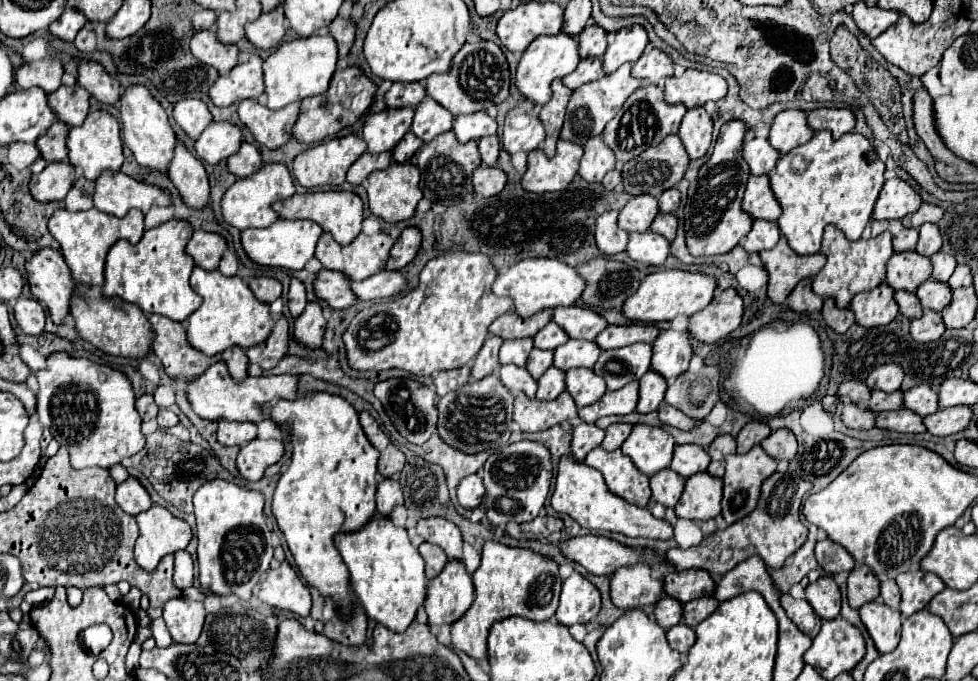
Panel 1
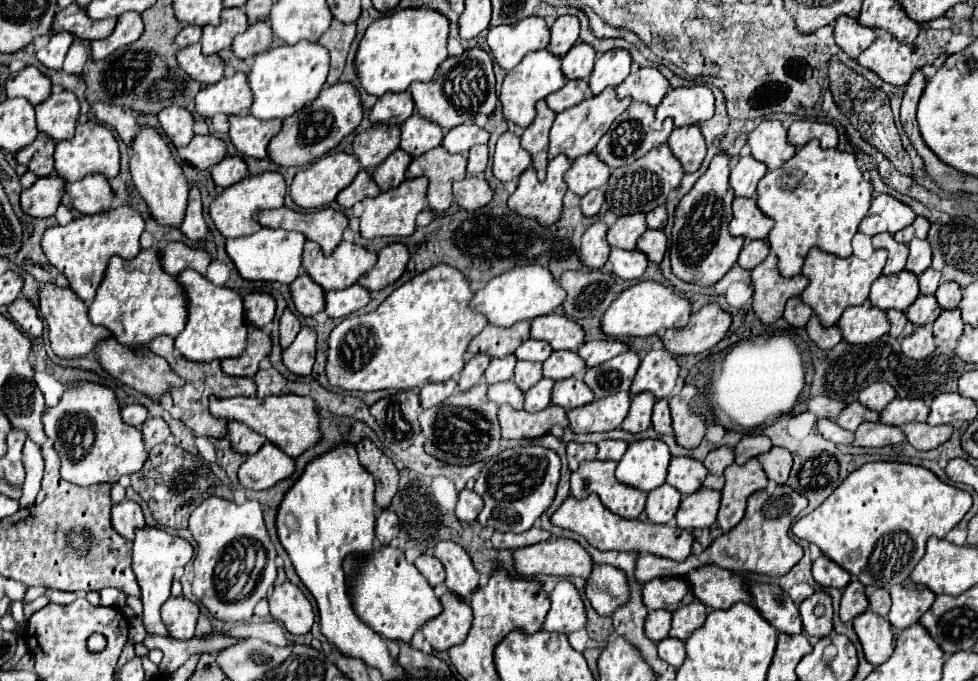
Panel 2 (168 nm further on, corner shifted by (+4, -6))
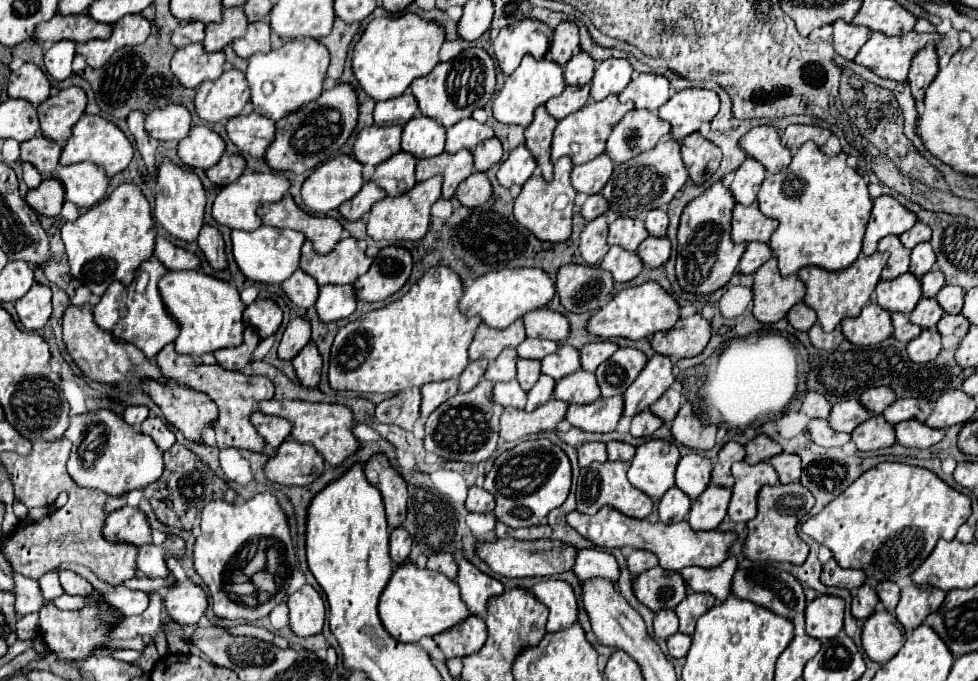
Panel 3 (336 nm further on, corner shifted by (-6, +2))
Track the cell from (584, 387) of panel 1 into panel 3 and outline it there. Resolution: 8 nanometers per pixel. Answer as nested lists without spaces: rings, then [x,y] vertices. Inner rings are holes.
[[[584,370],[560,378],[554,388],[554,398],[564,400],[568,404],[578,404],[578,402],[588,404],[598,400],[598,396],[600,396],[600,386],[596,384],[594,372],[584,372]]]

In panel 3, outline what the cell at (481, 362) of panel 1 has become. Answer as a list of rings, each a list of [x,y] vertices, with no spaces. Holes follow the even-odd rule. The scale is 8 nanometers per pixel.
[[[486,358],[472,360],[472,362],[466,366],[466,370],[460,374],[460,378],[458,378],[460,390],[462,390],[462,392],[472,390],[472,388],[482,380],[482,376],[484,376],[484,372],[486,372],[486,368],[488,368],[488,364],[490,364],[490,360],[486,360]]]

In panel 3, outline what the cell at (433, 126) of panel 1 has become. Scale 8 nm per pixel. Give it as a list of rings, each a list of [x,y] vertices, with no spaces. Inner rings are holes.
[[[414,116],[402,130],[402,150],[408,150],[416,158],[428,158],[436,156],[438,152],[444,152],[444,142],[446,142],[446,128],[428,116]]]

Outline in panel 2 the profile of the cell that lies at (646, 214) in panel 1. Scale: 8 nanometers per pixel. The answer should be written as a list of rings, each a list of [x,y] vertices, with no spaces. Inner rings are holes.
[[[630,214],[622,216],[614,222],[614,226],[608,230],[608,244],[612,248],[622,248],[622,250],[634,250],[636,240],[646,232],[646,220],[644,214]]]

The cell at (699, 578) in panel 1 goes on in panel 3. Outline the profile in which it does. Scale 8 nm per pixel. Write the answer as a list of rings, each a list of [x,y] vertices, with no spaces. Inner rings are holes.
[[[656,566],[634,580],[634,594],[652,612],[658,612],[664,608],[676,608],[676,604],[686,598],[686,584],[674,584],[664,568]]]

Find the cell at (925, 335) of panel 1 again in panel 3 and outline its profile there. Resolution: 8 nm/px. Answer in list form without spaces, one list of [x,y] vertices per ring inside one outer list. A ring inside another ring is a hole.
[[[924,328],[922,334],[908,342],[908,356],[912,362],[930,362],[938,356],[942,344],[936,328]]]

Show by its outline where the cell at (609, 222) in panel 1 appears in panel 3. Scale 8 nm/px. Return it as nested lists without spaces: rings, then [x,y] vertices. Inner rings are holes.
[[[600,216],[586,224],[586,228],[580,234],[580,254],[586,264],[590,266],[600,264],[600,260],[606,256],[610,248],[606,242],[606,236],[608,236],[606,216]]]

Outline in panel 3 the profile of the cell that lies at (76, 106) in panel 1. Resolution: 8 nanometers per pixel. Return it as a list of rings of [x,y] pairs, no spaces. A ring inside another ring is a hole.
[[[78,86],[60,90],[38,106],[40,126],[46,138],[64,144],[72,136],[72,126],[84,114],[86,94]]]

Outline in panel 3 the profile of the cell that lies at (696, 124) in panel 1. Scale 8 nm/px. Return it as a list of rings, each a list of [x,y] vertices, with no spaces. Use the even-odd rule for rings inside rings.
[[[692,132],[682,142],[682,160],[690,172],[690,180],[694,184],[702,184],[712,172],[716,172],[722,152],[710,140],[702,138],[700,132]]]

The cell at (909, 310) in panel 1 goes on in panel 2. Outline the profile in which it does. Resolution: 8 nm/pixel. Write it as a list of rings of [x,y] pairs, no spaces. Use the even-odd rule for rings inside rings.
[[[888,310],[886,312],[888,320],[890,320],[890,336],[894,338],[904,338],[904,336],[910,336],[914,332],[914,324],[906,318],[904,312],[898,312],[898,310]]]

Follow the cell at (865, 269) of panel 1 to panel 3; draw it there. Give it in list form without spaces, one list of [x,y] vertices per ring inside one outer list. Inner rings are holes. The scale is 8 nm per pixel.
[[[874,252],[870,256],[860,254],[856,262],[844,270],[824,270],[820,266],[804,266],[798,276],[806,284],[804,302],[816,310],[818,322],[826,332],[832,332],[844,316],[858,316],[864,304],[870,302],[876,284],[880,282],[880,272],[886,266],[888,252]]]

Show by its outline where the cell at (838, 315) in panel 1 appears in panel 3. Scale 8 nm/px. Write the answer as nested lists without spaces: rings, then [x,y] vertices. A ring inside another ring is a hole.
[[[818,322],[808,330],[808,336],[810,336],[810,342],[820,350],[832,350],[844,340],[844,334],[840,328],[832,330],[832,332],[824,332]]]

